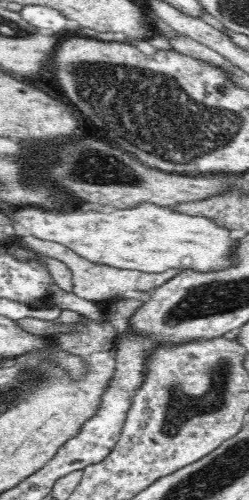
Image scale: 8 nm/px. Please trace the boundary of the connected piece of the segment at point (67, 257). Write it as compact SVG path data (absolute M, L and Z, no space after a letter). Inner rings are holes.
M33 235L20 238L18 244L37 254L51 257L65 263L71 270L72 292L75 293L77 297L81 297L81 299L100 305L117 299L118 295L125 295L127 291L153 291L180 272L179 268L173 268L162 271L161 273L145 273L139 270L119 269L105 264L96 264L76 253L71 253L70 249L61 245L61 243L57 243L57 241L45 241L45 239L39 239L38 237L33 237Z

